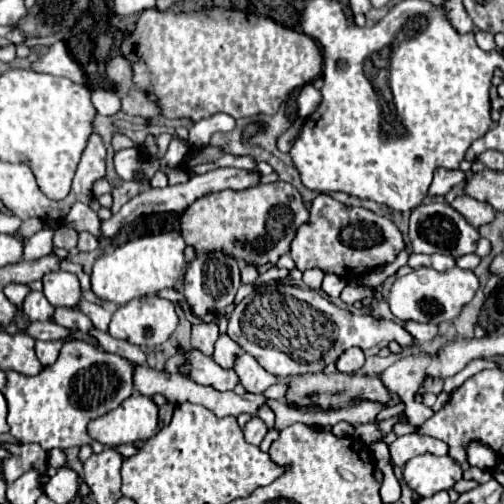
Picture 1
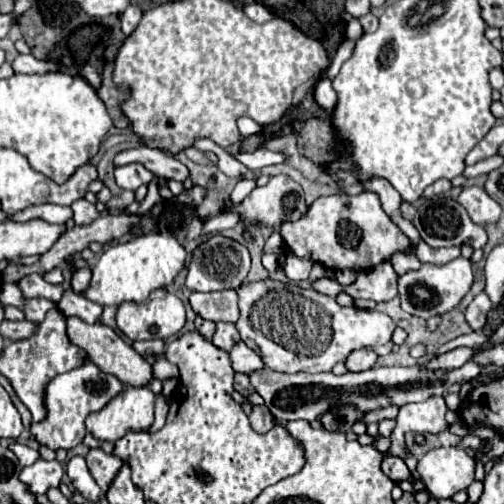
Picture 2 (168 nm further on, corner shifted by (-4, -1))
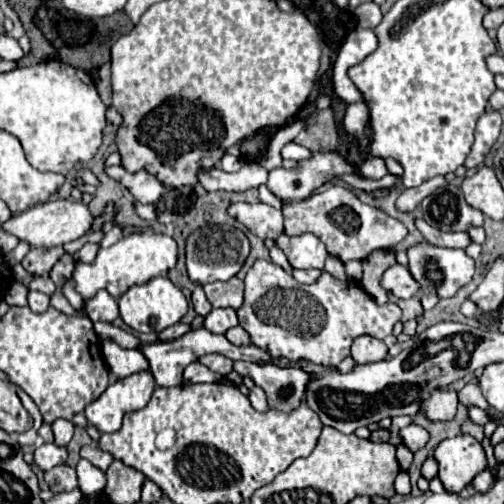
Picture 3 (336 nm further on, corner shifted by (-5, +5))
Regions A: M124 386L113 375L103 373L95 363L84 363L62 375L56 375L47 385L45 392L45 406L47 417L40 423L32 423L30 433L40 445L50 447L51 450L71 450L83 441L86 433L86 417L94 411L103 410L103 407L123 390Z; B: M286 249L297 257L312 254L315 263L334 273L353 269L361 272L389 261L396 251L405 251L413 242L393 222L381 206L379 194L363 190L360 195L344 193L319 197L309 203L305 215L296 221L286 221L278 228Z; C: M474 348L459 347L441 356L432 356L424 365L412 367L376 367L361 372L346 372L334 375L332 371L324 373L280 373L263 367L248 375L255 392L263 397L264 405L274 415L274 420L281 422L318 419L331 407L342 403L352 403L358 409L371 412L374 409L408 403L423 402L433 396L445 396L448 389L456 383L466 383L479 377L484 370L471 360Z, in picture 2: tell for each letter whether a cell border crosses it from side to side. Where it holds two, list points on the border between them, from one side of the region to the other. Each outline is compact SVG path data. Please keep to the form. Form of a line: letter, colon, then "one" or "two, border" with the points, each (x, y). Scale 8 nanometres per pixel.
A: one
B: one
C: two, border (470, 360), (456, 369), (431, 370), (426, 369), (424, 365)

